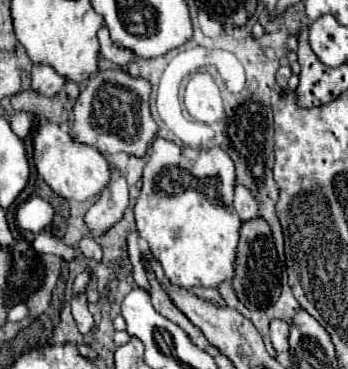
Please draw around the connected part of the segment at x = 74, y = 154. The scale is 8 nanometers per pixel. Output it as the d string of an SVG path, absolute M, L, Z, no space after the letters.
M41 119L37 127L33 141L33 161L39 177L45 179L45 183L65 199L87 201L99 195L111 181L111 165L99 151L95 151L95 147L75 143L67 131L47 119Z

